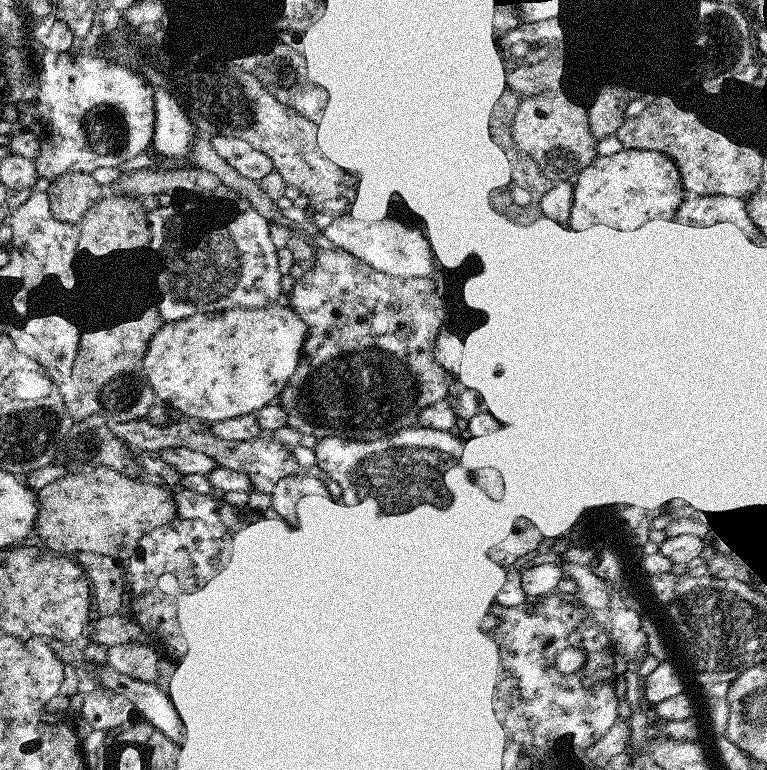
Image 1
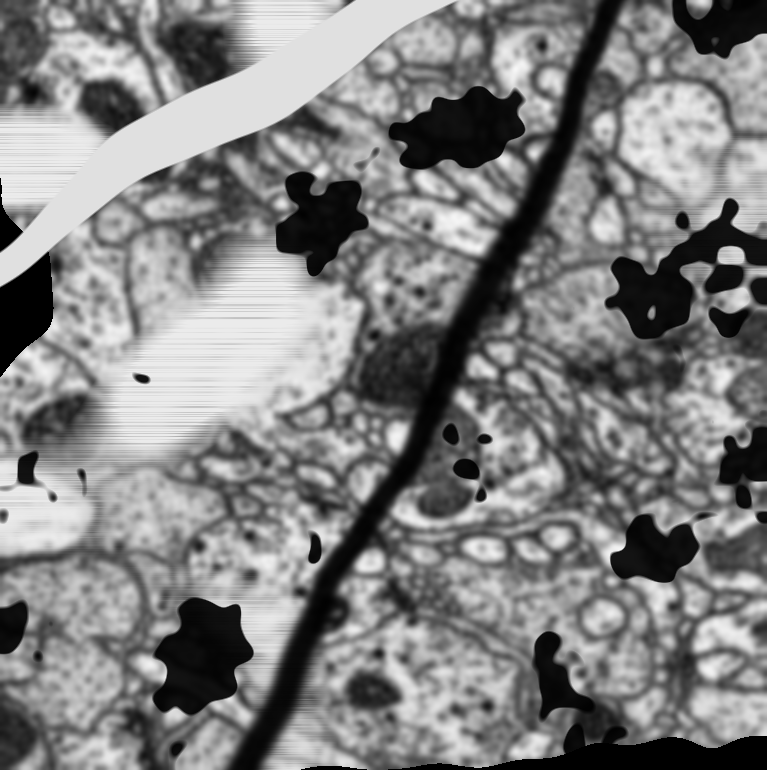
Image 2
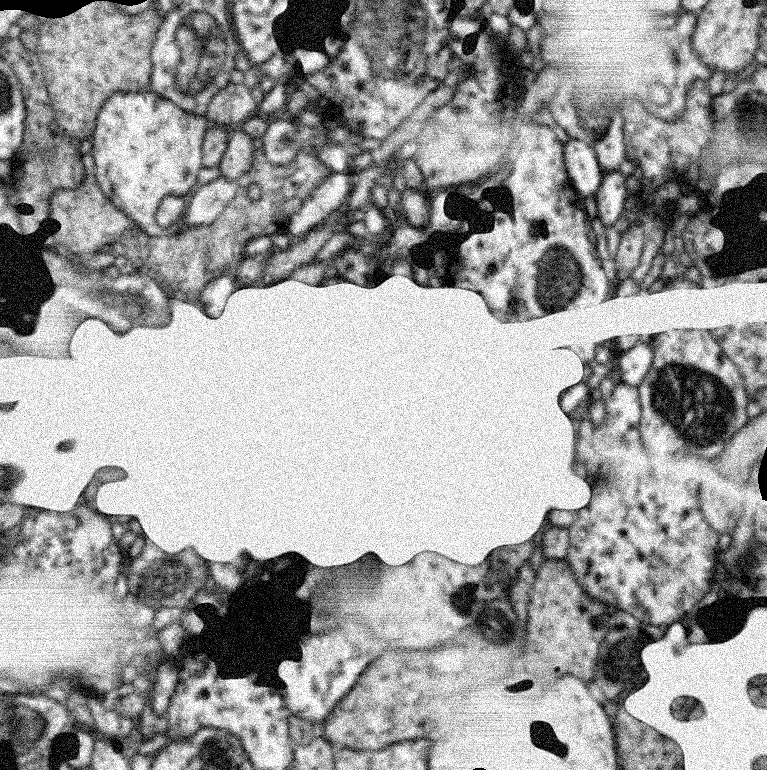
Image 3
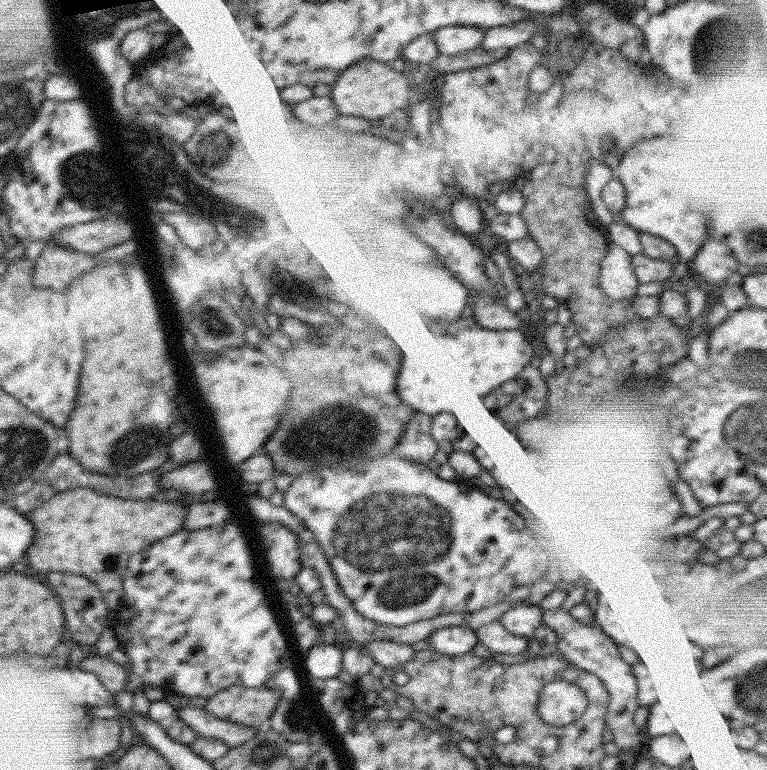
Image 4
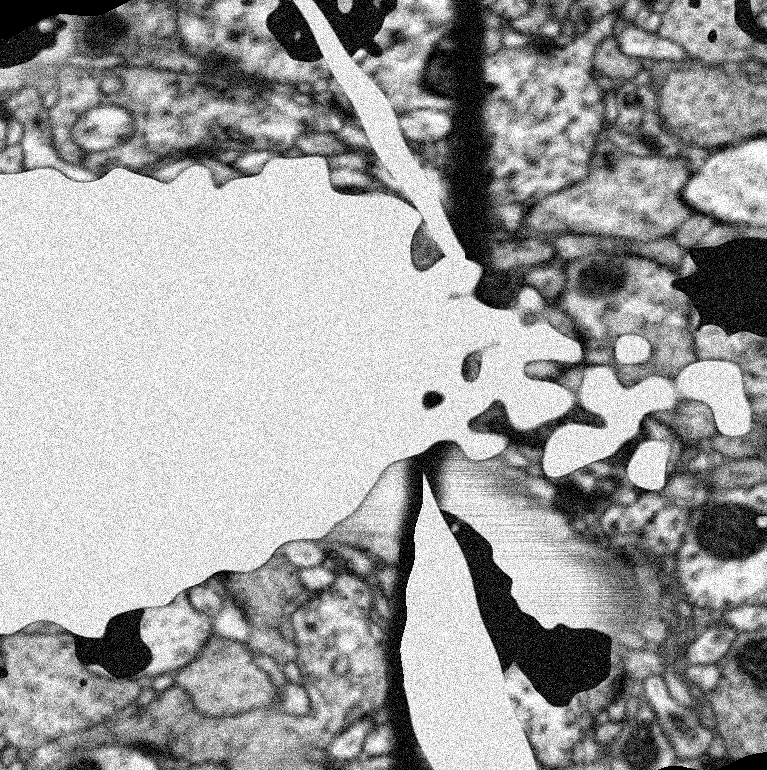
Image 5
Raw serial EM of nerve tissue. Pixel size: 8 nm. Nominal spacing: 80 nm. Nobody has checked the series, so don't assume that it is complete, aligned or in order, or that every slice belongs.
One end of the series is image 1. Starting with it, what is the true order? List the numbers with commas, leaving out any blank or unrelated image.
1, 2, 4, 5, 3

